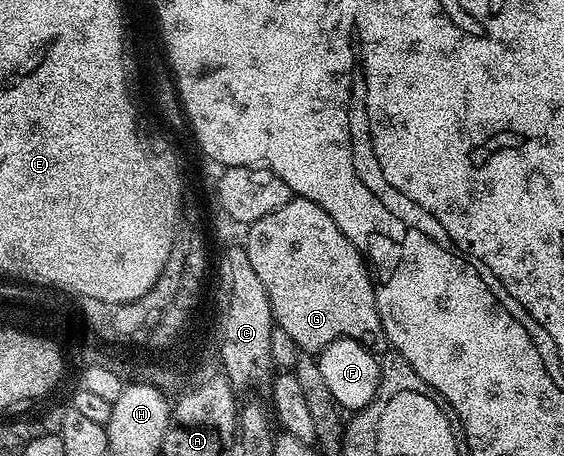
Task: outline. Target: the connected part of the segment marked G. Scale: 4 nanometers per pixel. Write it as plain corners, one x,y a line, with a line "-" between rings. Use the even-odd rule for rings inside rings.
291,198
280,210
272,210
272,214
264,214
264,218
249,225
244,247
252,270
256,270
256,278
264,282
275,325
282,328
303,353
318,354
337,339
354,339
375,354
387,351
388,341
376,306
371,269
356,245
344,238
340,226
332,222
319,204

